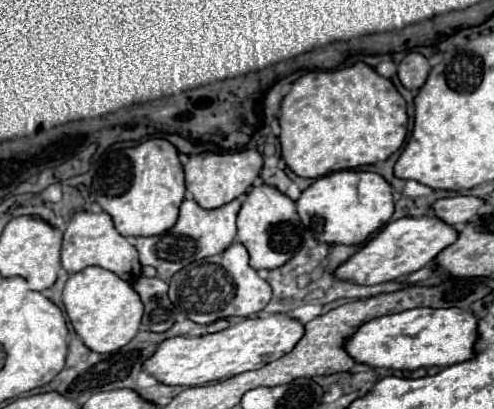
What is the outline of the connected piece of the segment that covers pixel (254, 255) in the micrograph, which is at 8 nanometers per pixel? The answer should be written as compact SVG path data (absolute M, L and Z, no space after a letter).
M263 184L247 194L247 200L243 202L237 216L235 240L247 248L251 256L249 264L255 270L273 270L289 262L301 246L301 234L303 234L303 224L297 216L295 202L289 200L285 194L281 194L277 188Z

